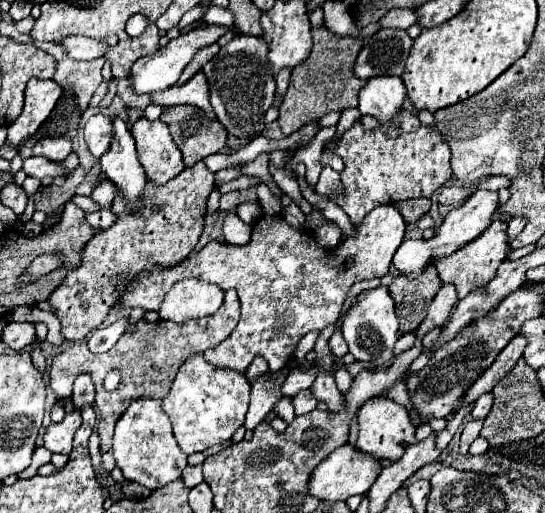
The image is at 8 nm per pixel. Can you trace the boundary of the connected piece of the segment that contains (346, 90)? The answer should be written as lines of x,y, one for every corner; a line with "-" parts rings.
325,27
313,29
311,55
291,73
289,89
279,109
277,123
283,135
291,135
307,121
321,119
329,111
343,111
347,107
357,107
357,93
365,85
365,81
353,75
353,65
359,49
361,49
361,39
337,37

